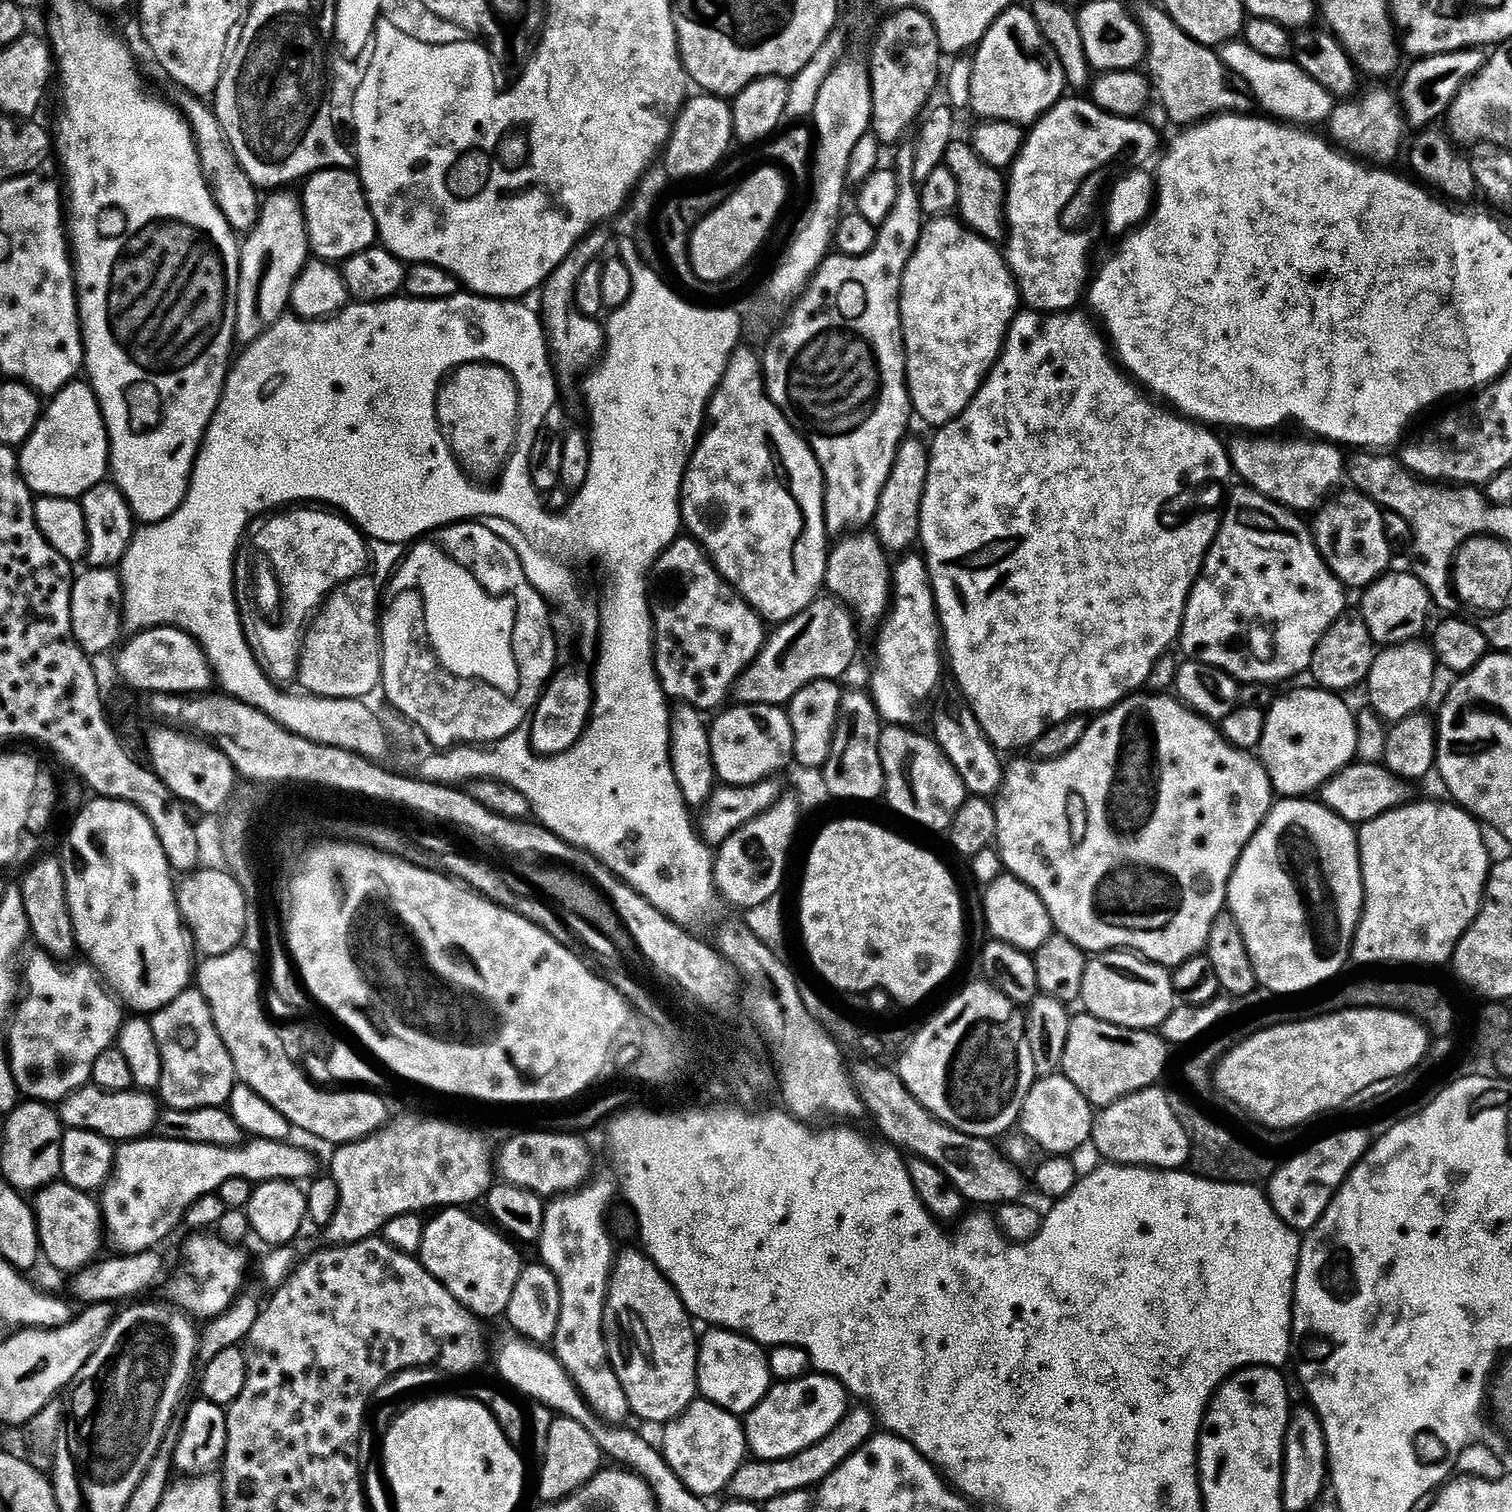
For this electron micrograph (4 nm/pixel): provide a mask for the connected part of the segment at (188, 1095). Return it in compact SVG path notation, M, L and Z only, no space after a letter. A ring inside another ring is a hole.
M206 1030L200 1034L198 1046L188 1048L188 1062L168 1062L176 1068L166 1070L161 1066L161 1080L158 1087L158 1096L169 1105L169 1109L177 1112L186 1110L198 1110L199 1108L224 1108L229 1103L232 1089L238 1084L236 1067L230 1058L230 1050L222 1042L218 1030ZM196 1066L196 1068L190 1068ZM164 1099L164 1100L163 1100Z

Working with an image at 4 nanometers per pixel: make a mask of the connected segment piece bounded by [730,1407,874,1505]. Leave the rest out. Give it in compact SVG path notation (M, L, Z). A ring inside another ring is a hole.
M864 1407L865 1409L854 1408L836 1425L835 1430L829 1436L822 1437L818 1443L813 1444L812 1447L806 1450L802 1450L797 1456L789 1456L786 1460L745 1462L736 1471L730 1483L731 1499L748 1500L752 1504L763 1505L782 1494L812 1490L823 1484L824 1479L836 1467L840 1466L846 1458L862 1447L874 1435L874 1428L872 1428L872 1420L874 1424L873 1413L867 1407Z

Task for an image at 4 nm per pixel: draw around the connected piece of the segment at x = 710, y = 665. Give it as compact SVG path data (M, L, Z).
M676 539L665 552L660 553L654 564L655 571L669 576L668 584L673 588L672 608L665 612L657 611L654 616L654 663L660 684L673 701L683 702L708 714L711 708L719 709L725 703L723 700L731 694L732 688L734 692L738 681L760 656L766 643L766 621L748 605L744 595L721 576L705 549L695 539L684 539Z

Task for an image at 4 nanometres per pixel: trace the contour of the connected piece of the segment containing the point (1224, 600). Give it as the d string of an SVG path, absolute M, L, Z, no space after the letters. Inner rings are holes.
M1240 486L1236 493L1229 495L1226 500L1226 507L1223 509L1224 520L1219 521L1220 529L1210 546L1210 550L1204 559L1204 566L1200 569L1200 577L1192 585L1192 592L1188 596L1188 605L1184 611L1184 621L1180 627L1179 647L1184 647L1184 656L1193 660L1198 660L1202 664L1209 664L1215 668L1220 668L1228 673L1233 680L1244 684L1276 684L1279 680L1288 680L1291 676L1296 676L1299 672L1307 673L1312 667L1312 655L1314 650L1320 645L1328 629L1331 628L1335 620L1339 620L1345 615L1344 608L1344 588L1339 575L1330 567L1325 553L1317 548L1310 536L1310 528L1303 524L1301 517L1297 513L1289 510L1283 503L1270 500L1256 489L1247 486Z

